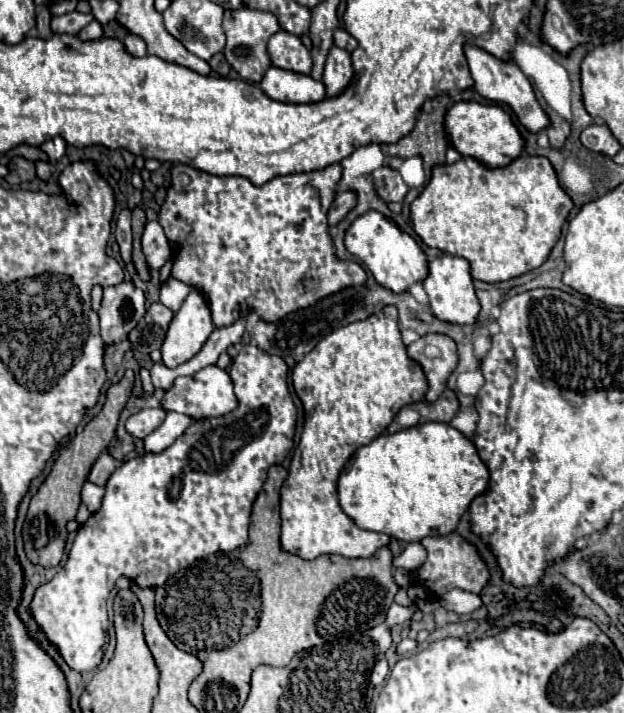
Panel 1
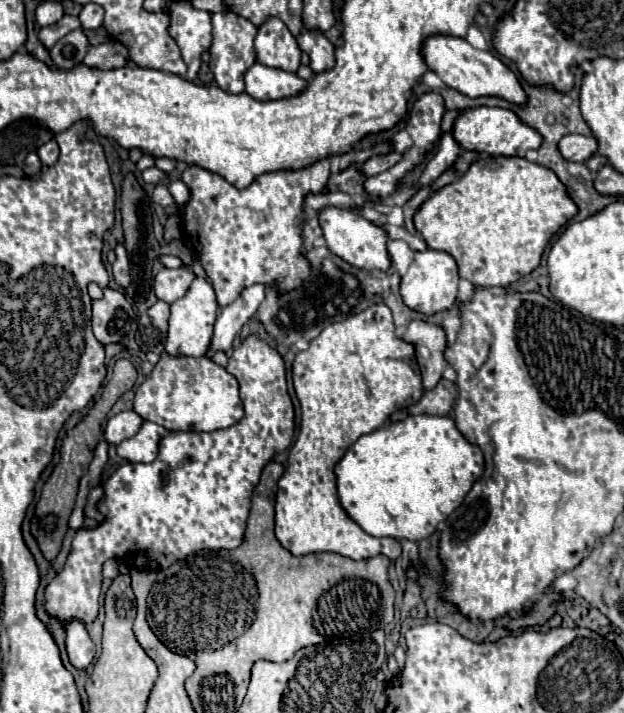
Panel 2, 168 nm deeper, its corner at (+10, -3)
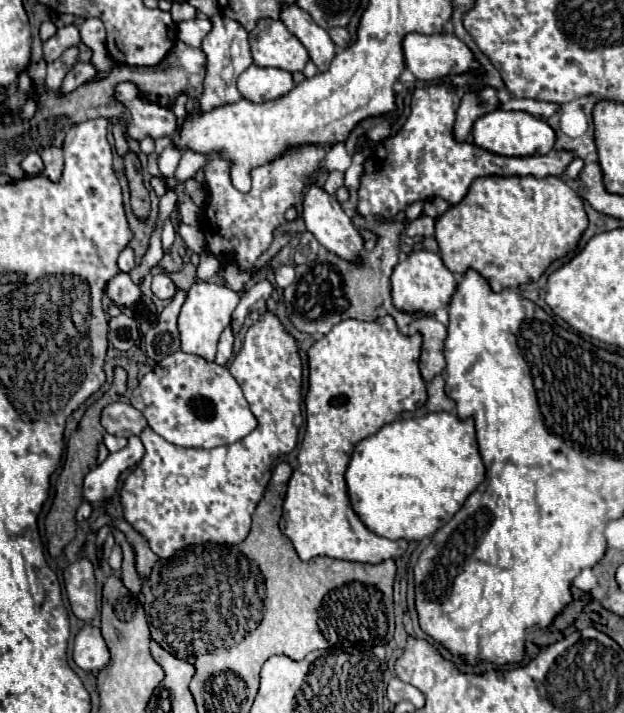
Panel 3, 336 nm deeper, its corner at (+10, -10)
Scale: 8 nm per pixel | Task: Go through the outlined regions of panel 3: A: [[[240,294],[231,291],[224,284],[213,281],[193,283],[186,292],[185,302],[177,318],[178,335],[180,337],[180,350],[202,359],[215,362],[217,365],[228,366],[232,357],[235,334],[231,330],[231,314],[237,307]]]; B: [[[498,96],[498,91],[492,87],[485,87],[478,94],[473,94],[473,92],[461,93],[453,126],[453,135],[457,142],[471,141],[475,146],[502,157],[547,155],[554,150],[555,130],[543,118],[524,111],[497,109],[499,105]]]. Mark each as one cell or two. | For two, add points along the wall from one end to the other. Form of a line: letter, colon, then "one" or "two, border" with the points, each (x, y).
A: two, border (229, 326), (220, 334), (217, 341), (215, 361)
B: two, border (496, 109), (481, 114), (472, 123), (469, 134), (471, 140)

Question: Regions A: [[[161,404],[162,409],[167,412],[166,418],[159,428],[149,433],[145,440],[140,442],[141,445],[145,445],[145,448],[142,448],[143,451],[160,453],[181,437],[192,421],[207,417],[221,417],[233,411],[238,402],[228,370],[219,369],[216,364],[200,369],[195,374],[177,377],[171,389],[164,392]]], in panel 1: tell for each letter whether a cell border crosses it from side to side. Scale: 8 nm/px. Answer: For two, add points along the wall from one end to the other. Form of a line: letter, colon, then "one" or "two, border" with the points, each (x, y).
A: two, border (167, 412), (183, 412), (193, 420)

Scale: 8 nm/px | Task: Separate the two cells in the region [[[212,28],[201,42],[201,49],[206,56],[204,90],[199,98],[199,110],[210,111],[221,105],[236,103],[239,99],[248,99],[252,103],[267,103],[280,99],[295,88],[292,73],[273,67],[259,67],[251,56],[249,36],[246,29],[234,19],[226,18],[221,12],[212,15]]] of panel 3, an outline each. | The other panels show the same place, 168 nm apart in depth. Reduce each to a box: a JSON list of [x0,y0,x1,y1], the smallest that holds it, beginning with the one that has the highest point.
[[198,12,254,112],[237,65,295,103]]

